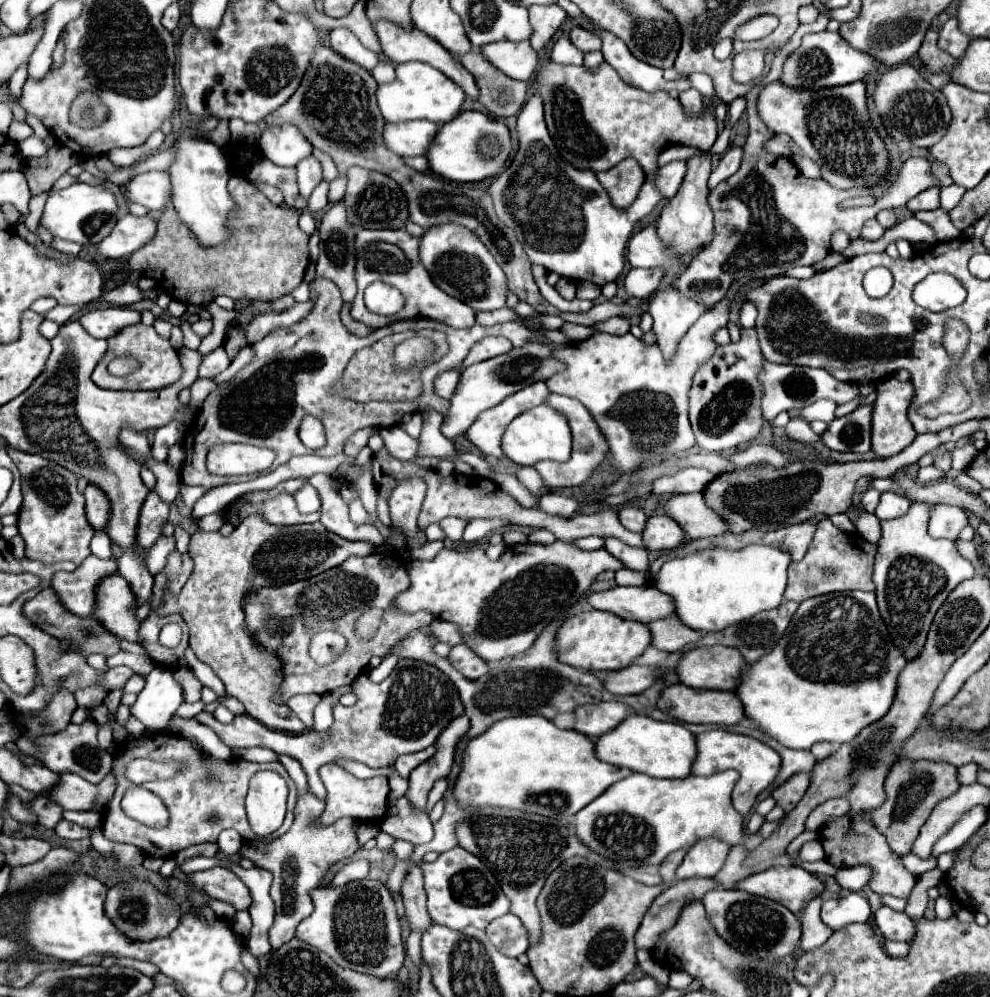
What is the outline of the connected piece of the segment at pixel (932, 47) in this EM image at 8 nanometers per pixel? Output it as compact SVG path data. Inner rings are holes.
M930 26L928 32L926 32L926 38L922 42L922 48L918 50L918 56L920 56L920 62L922 66L932 72L932 74L940 74L940 72L950 72L958 60L952 58L948 52L944 52L940 46L938 46L938 34L940 34L940 28L936 26Z

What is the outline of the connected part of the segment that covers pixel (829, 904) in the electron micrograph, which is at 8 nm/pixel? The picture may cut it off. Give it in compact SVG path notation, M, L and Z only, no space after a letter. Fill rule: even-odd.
M850 892L844 898L826 900L822 904L822 922L834 932L854 922L870 922L870 918L872 918L870 902L864 894L858 892Z

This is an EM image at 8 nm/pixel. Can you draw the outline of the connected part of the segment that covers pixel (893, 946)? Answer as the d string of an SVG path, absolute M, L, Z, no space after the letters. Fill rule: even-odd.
M886 940L886 952L890 956L898 956L898 958L904 958L908 952L910 952L910 946L908 944L902 944L902 942L892 942L892 940Z

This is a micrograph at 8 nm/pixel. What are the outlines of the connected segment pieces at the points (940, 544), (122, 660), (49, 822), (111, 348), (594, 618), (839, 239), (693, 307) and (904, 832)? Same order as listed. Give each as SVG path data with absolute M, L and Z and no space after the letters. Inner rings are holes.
M912 502L908 514L880 522L882 536L874 564L878 608L894 644L904 650L908 660L922 652L932 618L946 596L962 580L974 576L974 566L958 554L952 540L934 540L928 534L928 520L930 506L926 502Z
M118 652L118 654L114 654L114 656L110 656L110 658L106 660L106 666L108 666L108 668L120 666L120 664L132 668L132 670L134 670L136 674L140 674L140 676L146 676L146 674L156 666L150 658L146 658L146 656L136 656L136 654L130 654L130 652Z
M36 796L30 802L30 808L34 808L38 822L46 828L56 828L56 824L62 820L62 806L58 806L56 802L52 802L48 796Z
M134 324L130 328L124 328L122 332L118 332L116 336L112 336L108 340L108 352L98 362L98 366L96 366L94 374L92 374L92 380L94 380L96 386L108 388L108 390L160 390L160 388L166 388L166 386L174 384L174 382L178 382L180 376L182 376L180 358L178 358L176 348L170 344L170 340L164 340L162 336L158 336L152 326ZM120 354L132 354L132 356L136 356L142 362L140 370L136 370L134 374L130 374L126 378L118 378L118 376L108 374L106 372L106 364L112 358L120 356Z
M590 610L568 618L556 636L558 658L580 670L620 670L630 666L650 646L652 634L648 624L624 620L612 612Z
M834 232L832 234L832 250L834 252L844 252L850 244L850 238L846 232Z
M670 286L654 294L650 302L650 314L654 318L652 330L666 362L670 362L680 338L698 320L698 316L702 316L702 312L706 312L702 304L680 296L680 292L674 292L674 288Z
M902 760L898 764L894 764L894 768L890 770L886 782L884 782L884 790L886 790L886 802L874 810L866 810L864 816L870 818L874 822L874 826L878 828L878 832L882 832L890 844L890 848L904 856L910 854L914 840L920 834L920 828L924 826L924 822L928 820L930 812L934 810L934 806L952 796L956 790L960 788L960 782L956 778L956 768L952 764L944 764L944 762L930 762L930 760Z

